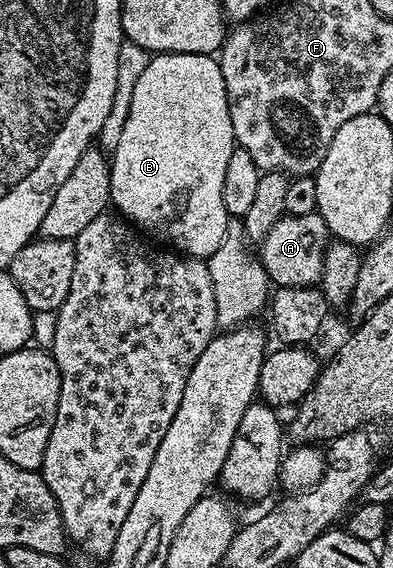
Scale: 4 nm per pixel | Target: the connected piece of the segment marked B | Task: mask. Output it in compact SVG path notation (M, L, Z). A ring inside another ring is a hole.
M156 53L151 59L149 68L141 72L137 85L133 87L133 100L129 104L129 120L125 120L125 129L121 131L121 140L117 140L117 148L110 155L111 163L111 201L110 205L128 223L134 224L140 231L148 235L156 234L164 238L168 247L174 248L178 253L189 258L210 258L217 248L221 248L221 240L225 240L225 228L229 221L229 215L225 208L223 189L225 188L225 167L229 165L229 156L237 149L233 124L229 120L229 100L225 80L221 76L221 68L218 61L210 54L161 54Z

